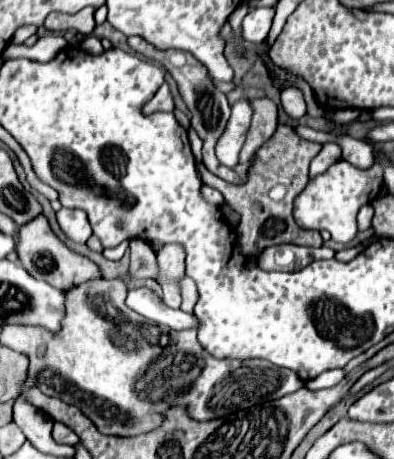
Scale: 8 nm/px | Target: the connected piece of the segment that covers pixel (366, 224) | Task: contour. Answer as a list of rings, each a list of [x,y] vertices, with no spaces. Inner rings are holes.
[[[365,205],[359,215],[357,215],[357,223],[359,223],[359,231],[365,231],[371,227],[371,217],[373,217],[373,207]]]

